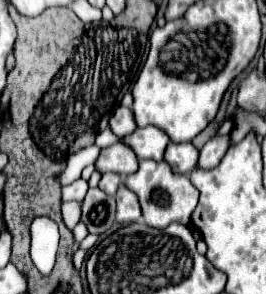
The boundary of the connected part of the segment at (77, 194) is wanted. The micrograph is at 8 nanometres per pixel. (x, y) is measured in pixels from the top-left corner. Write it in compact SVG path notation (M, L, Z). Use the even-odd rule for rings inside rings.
M79 178L79 180L75 180L73 184L69 184L69 186L63 188L63 202L65 202L65 200L83 200L87 190L89 190L87 180Z

